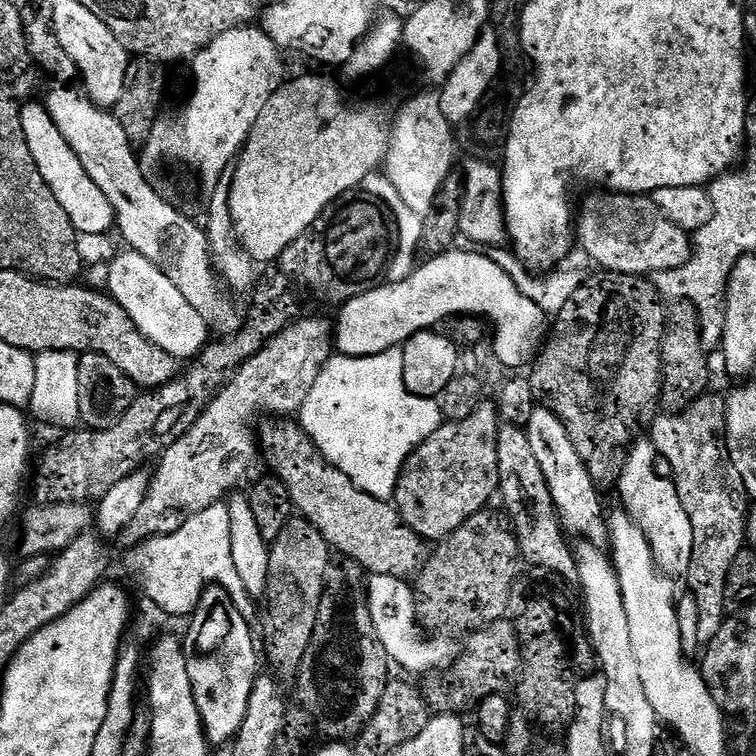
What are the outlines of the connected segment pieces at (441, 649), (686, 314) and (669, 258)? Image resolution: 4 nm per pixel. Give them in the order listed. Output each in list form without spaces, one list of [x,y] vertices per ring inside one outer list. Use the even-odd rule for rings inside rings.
[[[369,575],[366,580],[367,592],[366,603],[372,619],[371,631],[386,650],[393,665],[401,664],[408,672],[432,674],[437,670],[447,669],[455,661],[458,648],[452,645],[455,643],[451,639],[429,638],[422,631],[418,623],[418,598],[408,580],[399,580],[393,576]]]
[[[674,300],[667,305],[664,313],[664,337],[660,347],[660,408],[665,413],[671,414],[686,410],[697,400],[705,395],[708,388],[708,360],[709,353],[702,350],[700,342],[700,315],[690,302],[685,300]]]
[[[604,194],[588,208],[588,213],[578,220],[578,244],[594,263],[606,272],[621,272],[631,276],[651,277],[657,272],[680,268],[692,256],[693,241],[674,222],[667,220],[658,206],[644,194]]]

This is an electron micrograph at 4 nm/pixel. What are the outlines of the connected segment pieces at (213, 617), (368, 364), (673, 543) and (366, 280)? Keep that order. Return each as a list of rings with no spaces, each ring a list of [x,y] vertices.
[[[215,586],[210,587],[204,591],[202,598],[198,602],[195,612],[192,613],[190,619],[187,621],[188,633],[182,636],[182,643],[184,645],[184,657],[186,658],[186,674],[190,674],[190,686],[192,687],[192,693],[194,694],[194,702],[198,706],[200,711],[200,721],[204,723],[204,734],[208,738],[209,745],[216,746],[216,744],[227,745],[229,742],[236,739],[238,730],[242,726],[242,718],[246,718],[246,706],[250,702],[250,690],[254,686],[258,675],[258,669],[256,669],[256,652],[258,656],[258,648],[252,645],[252,632],[248,629],[248,624],[244,621],[245,613],[234,606],[234,602],[230,598],[230,594],[226,594],[221,588]]]
[[[398,347],[373,356],[333,355],[332,359],[322,366],[322,370],[318,374],[318,382],[314,382],[314,387],[311,388],[310,394],[306,397],[306,402],[300,408],[298,423],[304,429],[304,433],[312,440],[313,447],[338,470],[342,470],[342,474],[346,474],[346,478],[350,478],[350,482],[354,482],[354,486],[358,486],[358,490],[362,490],[379,500],[391,501],[396,494],[396,483],[400,477],[400,472],[403,470],[405,462],[410,458],[410,454],[419,444],[426,442],[426,438],[430,438],[430,434],[434,434],[434,430],[438,430],[440,425],[445,423],[445,418],[435,399],[416,396],[413,392],[409,392],[408,387],[404,385],[404,349]]]
[[[637,439],[627,449],[624,468],[620,472],[618,489],[623,511],[627,512],[648,540],[652,557],[660,571],[673,582],[683,581],[688,575],[690,558],[694,550],[694,526],[690,526],[690,514],[682,510],[675,483],[667,475],[660,476],[656,469],[658,453],[651,439]]]
[[[362,194],[342,196],[326,210],[322,210],[322,214],[318,214],[312,225],[318,226],[320,234],[320,240],[316,242],[316,252],[324,258],[334,280],[338,280],[344,288],[342,296],[347,300],[366,294],[385,279],[388,263],[396,250],[396,222],[376,201],[368,199],[367,202],[362,202]]]

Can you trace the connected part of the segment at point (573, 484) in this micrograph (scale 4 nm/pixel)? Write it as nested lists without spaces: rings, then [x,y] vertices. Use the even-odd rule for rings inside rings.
[[[536,406],[526,427],[530,438],[530,447],[534,450],[534,458],[538,458],[538,466],[542,466],[542,474],[548,483],[552,500],[556,503],[557,513],[562,517],[562,524],[569,533],[581,536],[581,541],[603,549],[609,543],[608,522],[604,504],[600,501],[598,486],[590,478],[582,458],[578,458],[578,450],[574,450],[574,442],[566,434],[566,426],[549,408]]]

